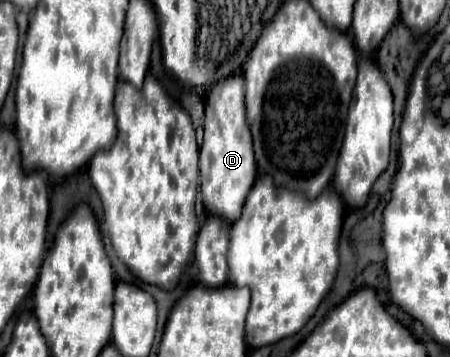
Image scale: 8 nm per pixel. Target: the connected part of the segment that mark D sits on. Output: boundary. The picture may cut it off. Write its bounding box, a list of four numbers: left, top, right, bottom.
[200,72,258,222]

